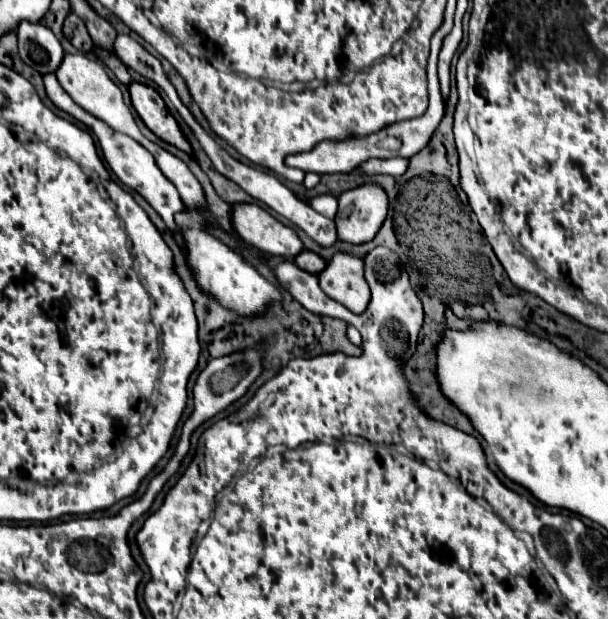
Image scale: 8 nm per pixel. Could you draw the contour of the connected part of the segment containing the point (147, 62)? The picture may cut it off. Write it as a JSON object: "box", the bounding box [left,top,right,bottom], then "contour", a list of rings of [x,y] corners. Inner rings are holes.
{"box":[114,35,166,77],"contour":[[[118,35],[114,41],[114,53],[122,59],[122,63],[142,77],[166,77],[160,61],[150,55],[140,43],[130,39],[128,35]]]}

